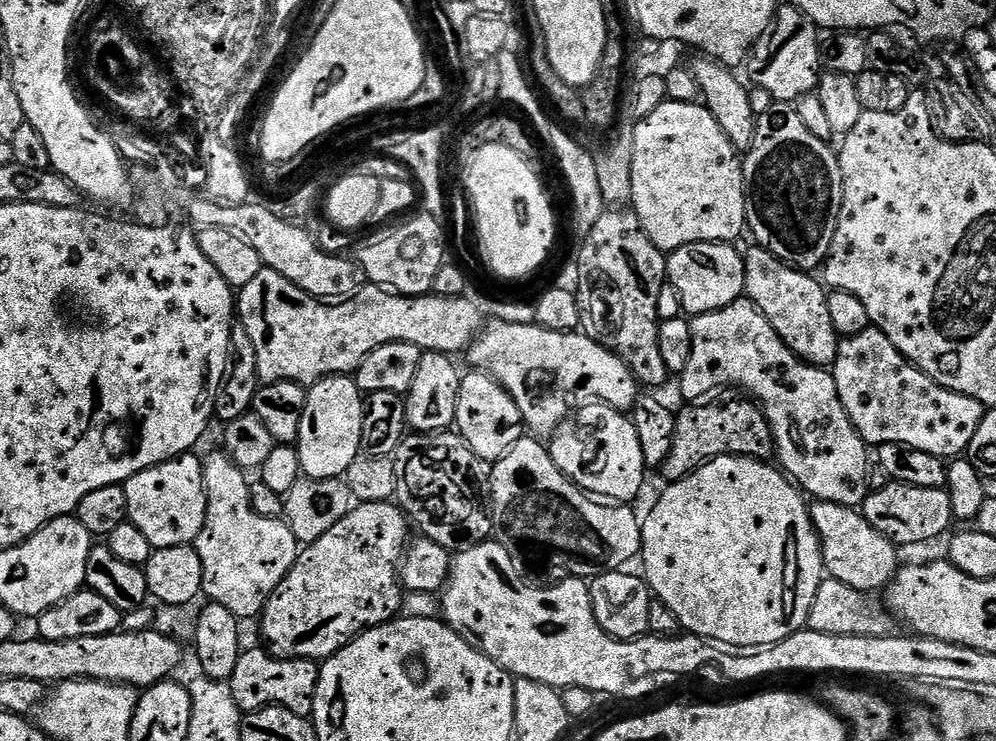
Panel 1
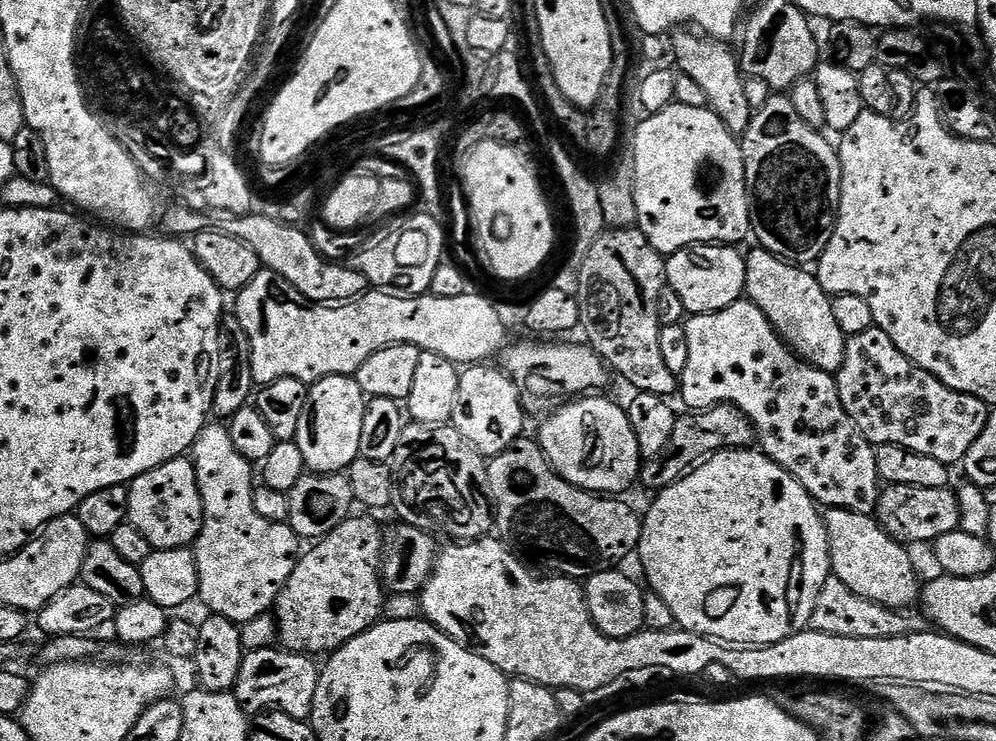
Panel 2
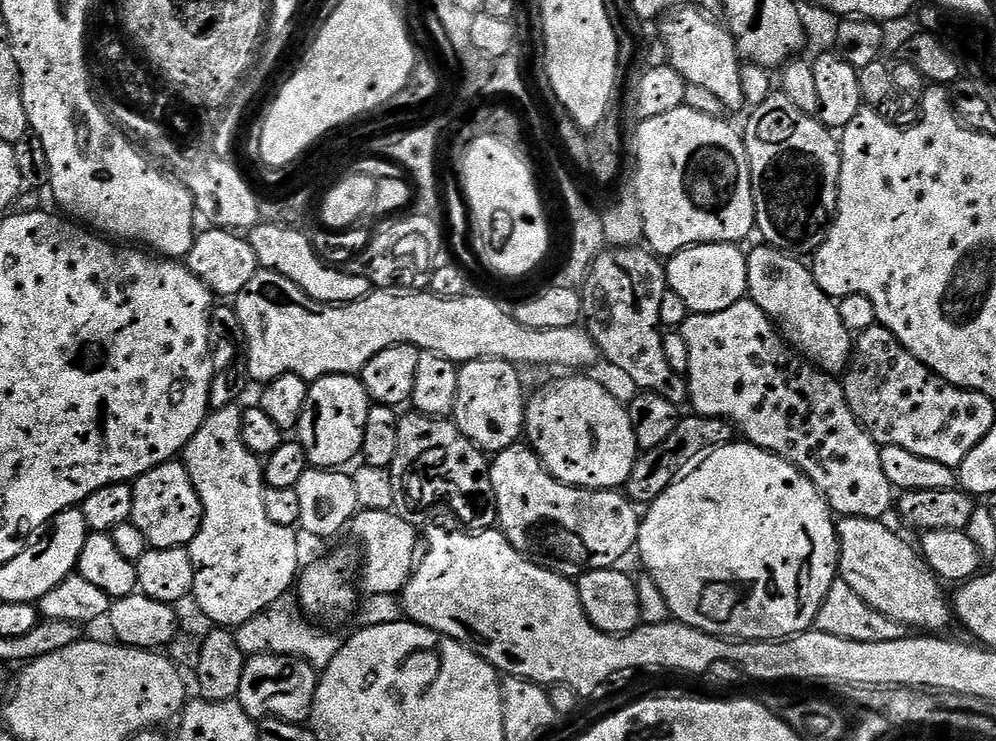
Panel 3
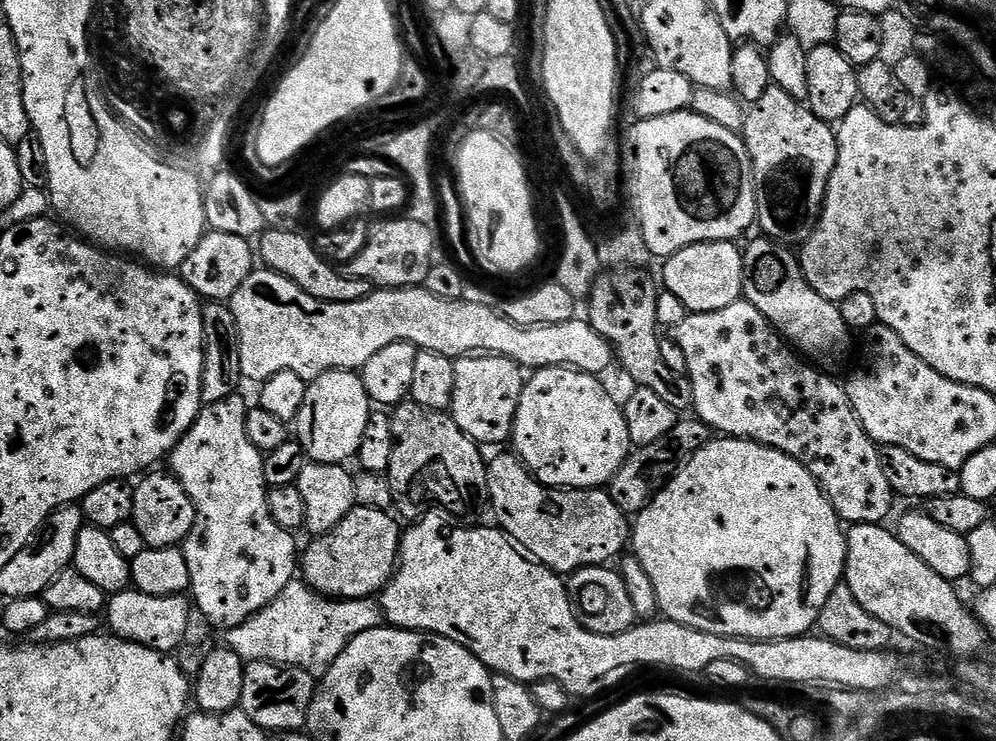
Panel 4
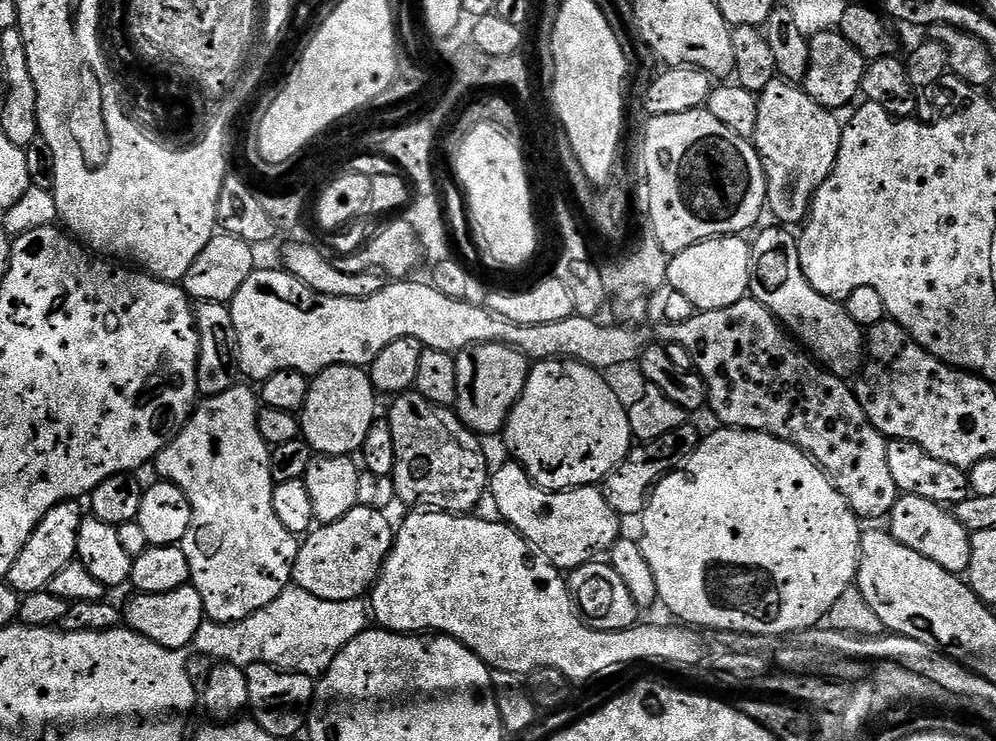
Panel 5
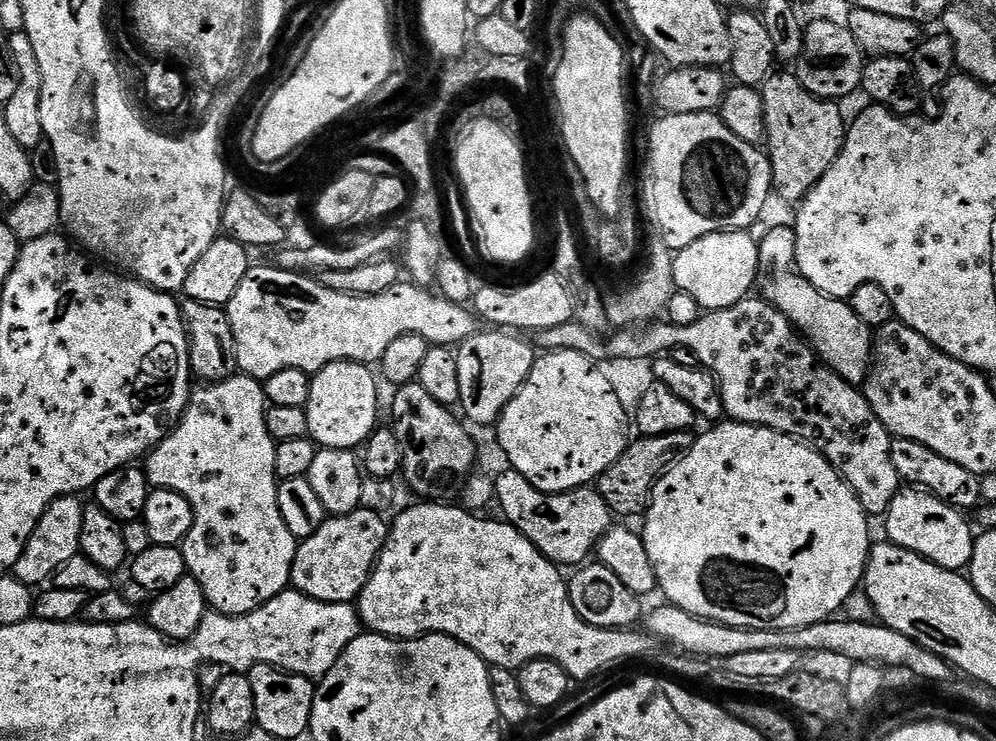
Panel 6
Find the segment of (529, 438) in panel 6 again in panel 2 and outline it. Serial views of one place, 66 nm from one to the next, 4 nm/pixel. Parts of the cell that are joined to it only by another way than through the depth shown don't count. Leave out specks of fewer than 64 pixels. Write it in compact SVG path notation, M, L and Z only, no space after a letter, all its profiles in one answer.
M588 394L561 403L543 421L545 424L540 428L538 443L552 467L566 482L587 492L624 494L620 492L637 483L642 457L627 411L621 409L615 399L608 397L607 400L600 395L604 394Z

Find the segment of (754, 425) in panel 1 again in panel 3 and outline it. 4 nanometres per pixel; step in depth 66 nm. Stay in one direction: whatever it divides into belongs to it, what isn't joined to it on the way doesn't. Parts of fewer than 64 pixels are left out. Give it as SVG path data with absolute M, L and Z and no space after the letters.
M699 414L685 415L678 422L674 434L662 442L662 446L654 446L654 450L640 452L636 457L636 465L630 474L626 485L626 495L633 504L647 506L675 484L685 475L709 450L720 447L721 444L733 443L734 428L729 421L719 418L709 418Z

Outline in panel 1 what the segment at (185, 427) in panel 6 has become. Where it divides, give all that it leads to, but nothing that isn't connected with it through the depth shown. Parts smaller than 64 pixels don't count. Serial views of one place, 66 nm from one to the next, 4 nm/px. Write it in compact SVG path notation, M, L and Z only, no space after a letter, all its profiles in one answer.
M217 450L209 460L203 461L204 465L204 485L208 491L208 509L206 510L206 522L204 523L204 529L202 534L198 534L198 538L195 542L196 553L198 558L202 558L202 578L204 579L204 591L203 595L207 597L211 603L218 606L226 606L226 610L230 610L230 614L234 614L236 619L241 622L247 622L248 619L259 617L264 611L266 602L274 594L274 590L278 590L278 586L286 578L286 574L294 566L296 557L298 555L298 541L294 538L294 534L288 528L287 523L283 519L271 520L270 518L262 518L255 510L250 506L250 490L248 489L250 480L246 478L245 469L240 468L234 461L228 456L228 453L223 450Z

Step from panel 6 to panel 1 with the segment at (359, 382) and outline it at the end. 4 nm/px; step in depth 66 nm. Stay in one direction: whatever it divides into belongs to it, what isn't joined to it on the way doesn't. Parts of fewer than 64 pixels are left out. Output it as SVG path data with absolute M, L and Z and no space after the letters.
M351 375L325 376L308 388L306 410L302 410L302 426L298 451L300 471L309 480L331 480L343 477L356 456L361 455L362 418L365 397Z

